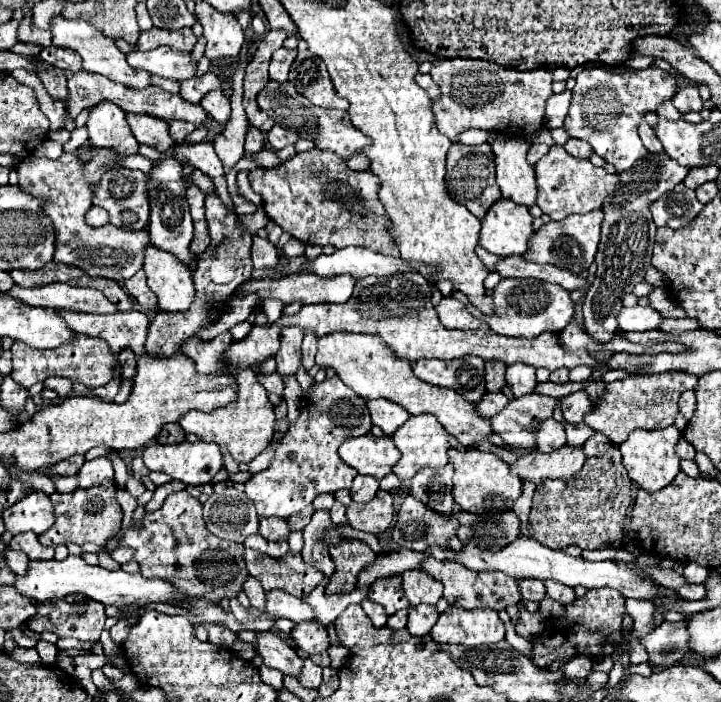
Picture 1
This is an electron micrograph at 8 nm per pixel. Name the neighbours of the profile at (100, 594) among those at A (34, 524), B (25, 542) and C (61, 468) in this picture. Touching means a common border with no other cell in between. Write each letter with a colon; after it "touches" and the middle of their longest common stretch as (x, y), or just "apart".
A: apart
B: touches (41, 559)
C: apart

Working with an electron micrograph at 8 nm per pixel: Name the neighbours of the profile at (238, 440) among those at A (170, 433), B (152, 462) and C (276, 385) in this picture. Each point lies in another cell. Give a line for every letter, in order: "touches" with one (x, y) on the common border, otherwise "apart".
A: touches (181, 427)
B: touches (213, 442)
C: touches (262, 384)

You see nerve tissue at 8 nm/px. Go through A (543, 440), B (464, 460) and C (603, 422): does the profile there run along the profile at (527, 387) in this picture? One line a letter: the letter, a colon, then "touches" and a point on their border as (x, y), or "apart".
A: apart
B: apart
C: apart

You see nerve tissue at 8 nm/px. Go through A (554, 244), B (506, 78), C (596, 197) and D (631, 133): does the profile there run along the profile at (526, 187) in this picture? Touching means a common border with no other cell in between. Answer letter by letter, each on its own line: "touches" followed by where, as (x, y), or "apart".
A: apart
B: touches (514, 135)
C: touches (536, 184)
D: apart

